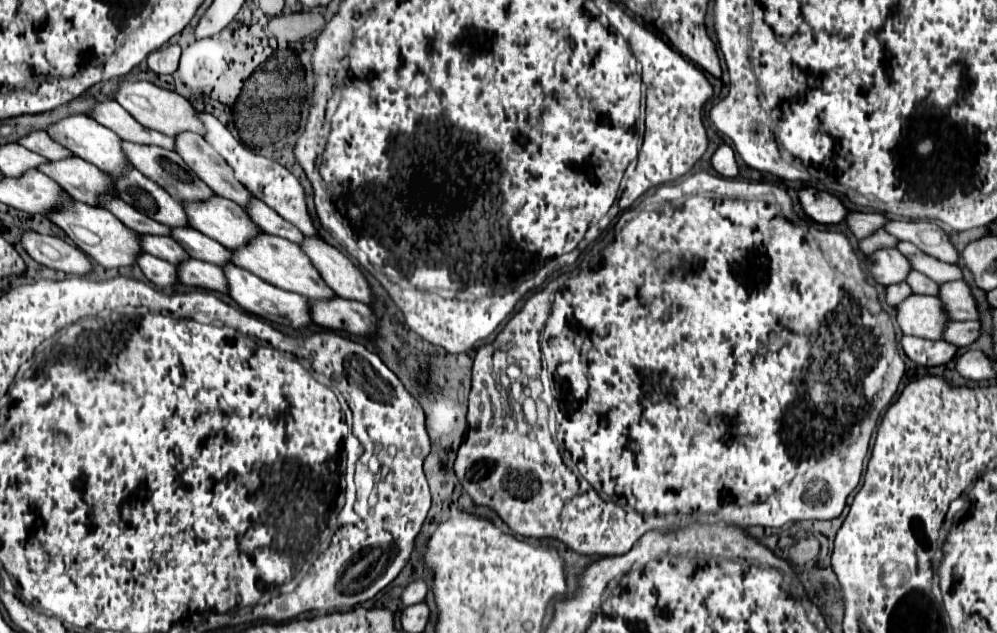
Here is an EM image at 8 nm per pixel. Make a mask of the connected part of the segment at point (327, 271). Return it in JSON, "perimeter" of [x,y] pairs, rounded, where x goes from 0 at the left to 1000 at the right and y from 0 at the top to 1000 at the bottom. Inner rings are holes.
{"perimeter":[[[305,374],[299,387],[311,406],[317,428],[337,466],[371,479],[371,453],[365,434],[347,403],[343,403],[337,390],[329,387],[321,374]]]}

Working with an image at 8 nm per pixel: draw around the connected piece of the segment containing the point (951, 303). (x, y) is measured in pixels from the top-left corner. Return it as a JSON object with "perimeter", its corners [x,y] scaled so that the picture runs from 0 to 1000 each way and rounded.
{"perimeter":[[[953,444],[943,450],[941,472],[949,498],[957,507],[973,507],[981,504],[977,472],[973,466],[973,453],[967,444]]]}

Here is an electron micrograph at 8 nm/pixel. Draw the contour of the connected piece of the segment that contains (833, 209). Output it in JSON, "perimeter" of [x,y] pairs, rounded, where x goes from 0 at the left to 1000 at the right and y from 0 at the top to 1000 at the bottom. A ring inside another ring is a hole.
{"perimeter":[[[814,295],[800,299],[800,314],[802,314],[804,333],[818,352],[826,352],[826,355],[843,352],[843,349],[847,349],[849,336],[851,336],[847,330],[847,324],[843,321],[843,314],[839,314],[837,308],[832,308],[828,302],[820,302]]]}

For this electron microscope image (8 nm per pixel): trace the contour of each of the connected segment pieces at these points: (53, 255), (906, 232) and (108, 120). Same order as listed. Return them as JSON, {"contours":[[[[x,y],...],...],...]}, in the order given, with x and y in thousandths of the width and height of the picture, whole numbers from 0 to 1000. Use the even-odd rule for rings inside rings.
{"contours":[[[[26,362],[20,368],[20,387],[40,419],[74,434],[86,434],[92,428],[92,412],[78,390],[68,387],[60,374]]],[[[895,346],[887,355],[887,365],[891,365],[901,381],[917,384],[921,393],[925,393],[925,400],[935,403],[943,412],[949,412],[949,415],[961,412],[961,397],[955,390],[951,371],[939,352]]],[[[114,156],[98,160],[86,182],[92,185],[94,191],[98,191],[100,197],[112,204],[124,223],[142,226],[142,229],[158,229],[158,232],[164,232],[164,235],[175,235],[173,216],[169,216],[164,210],[158,210],[158,207],[152,207],[148,201],[142,201]]]]}

